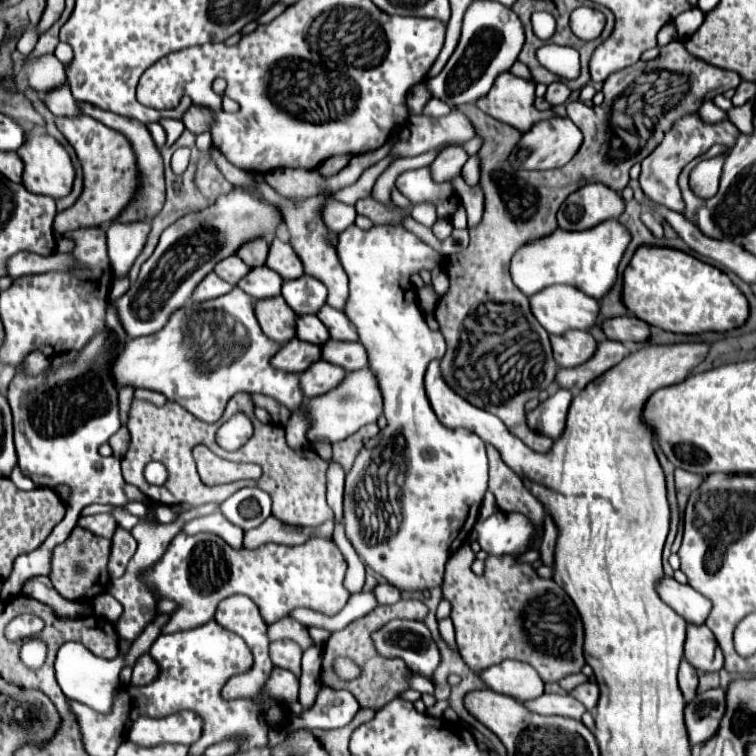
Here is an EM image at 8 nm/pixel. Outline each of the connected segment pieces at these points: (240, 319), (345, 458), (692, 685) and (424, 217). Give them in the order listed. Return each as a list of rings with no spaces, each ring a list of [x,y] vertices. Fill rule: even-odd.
[[[234,287],[218,299],[180,307],[164,329],[150,337],[130,339],[126,343],[126,349],[112,367],[116,385],[160,391],[168,401],[180,403],[186,411],[206,423],[216,423],[230,397],[236,393],[262,393],[288,409],[296,409],[304,399],[300,377],[270,365],[280,343],[262,333],[254,315],[254,305],[254,297],[248,297],[240,287]]]
[[[372,423],[372,425],[366,425],[364,429],[360,429],[358,433],[354,433],[352,437],[334,443],[334,445],[332,445],[332,463],[342,465],[344,473],[348,473],[348,469],[352,469],[354,459],[358,457],[360,449],[364,447],[364,443],[370,441],[378,431],[380,431],[378,425]]]
[[[682,659],[680,663],[680,671],[678,671],[678,683],[680,683],[680,689],[684,693],[684,697],[690,701],[694,695],[696,695],[696,687],[698,687],[698,671],[688,665],[688,661]]]
[[[420,203],[420,205],[414,205],[410,209],[410,217],[414,217],[414,221],[426,225],[426,227],[432,227],[436,223],[436,209],[430,205],[430,203]]]

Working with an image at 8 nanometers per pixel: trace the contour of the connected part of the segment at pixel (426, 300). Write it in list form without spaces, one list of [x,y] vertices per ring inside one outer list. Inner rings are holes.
[[[424,287],[418,291],[418,303],[422,307],[422,311],[428,315],[434,311],[434,289],[432,287]]]

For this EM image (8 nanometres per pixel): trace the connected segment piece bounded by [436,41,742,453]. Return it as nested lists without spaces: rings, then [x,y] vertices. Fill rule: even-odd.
[[[672,41],[660,47],[660,55],[654,61],[638,61],[628,69],[612,73],[604,81],[602,105],[588,107],[582,101],[566,105],[568,117],[584,133],[584,143],[564,167],[550,171],[514,169],[510,155],[516,151],[522,133],[486,115],[476,105],[458,107],[468,113],[476,133],[484,137],[478,155],[482,159],[480,187],[486,195],[486,207],[482,223],[470,229],[470,245],[446,259],[450,289],[436,307],[436,319],[448,347],[440,365],[442,377],[466,401],[500,417],[508,431],[530,449],[546,453],[554,441],[528,427],[524,405],[540,389],[548,389],[554,383],[560,367],[552,357],[548,333],[530,311],[528,297],[512,283],[512,255],[528,241],[556,231],[556,211],[580,187],[604,183],[620,193],[628,183],[630,167],[652,153],[676,119],[698,111],[706,99],[736,89],[740,81],[736,71],[714,67],[688,53],[682,41]],[[500,355],[508,355],[508,359],[500,361]]]

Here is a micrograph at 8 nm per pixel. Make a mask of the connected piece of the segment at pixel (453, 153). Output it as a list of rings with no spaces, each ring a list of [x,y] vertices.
[[[448,147],[444,149],[436,161],[430,165],[432,169],[432,177],[436,181],[446,181],[450,177],[460,175],[462,165],[468,161],[468,153],[462,147]]]

